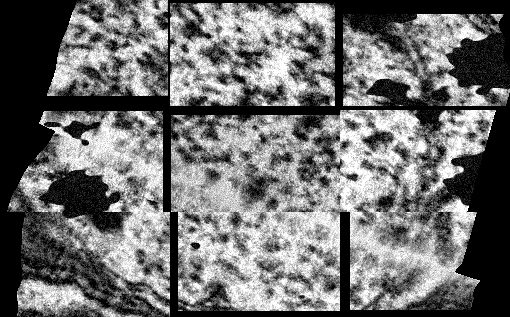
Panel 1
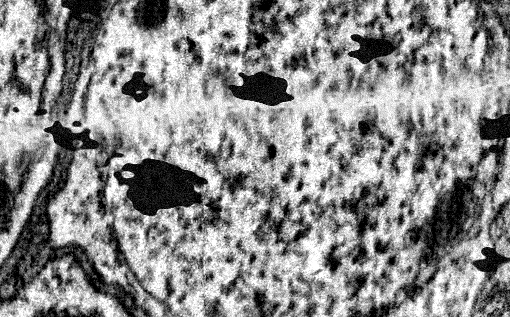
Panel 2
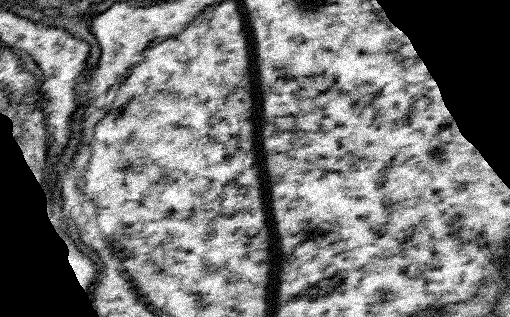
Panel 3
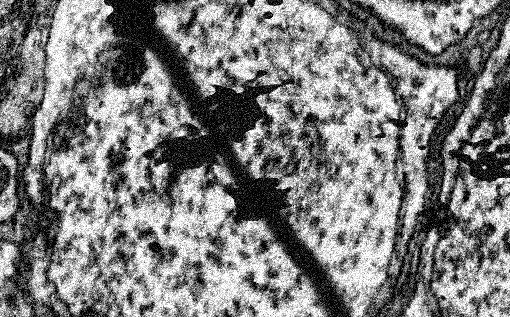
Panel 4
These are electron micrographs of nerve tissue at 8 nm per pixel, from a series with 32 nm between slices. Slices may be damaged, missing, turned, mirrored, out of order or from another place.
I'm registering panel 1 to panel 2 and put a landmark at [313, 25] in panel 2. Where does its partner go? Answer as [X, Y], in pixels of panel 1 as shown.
[130, 43]

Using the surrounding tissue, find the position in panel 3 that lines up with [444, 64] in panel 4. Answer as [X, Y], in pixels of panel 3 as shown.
[92, 33]

